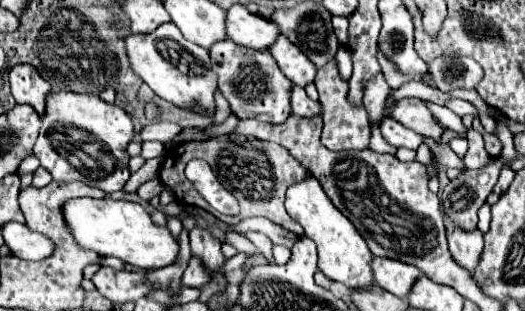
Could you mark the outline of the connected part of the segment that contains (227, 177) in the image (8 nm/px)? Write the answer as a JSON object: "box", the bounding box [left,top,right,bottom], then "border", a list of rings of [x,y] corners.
{"box":[159,136,309,236],"border":[[[229,136],[211,138],[207,142],[187,142],[187,144],[173,146],[163,158],[163,166],[161,166],[161,172],[159,172],[161,182],[173,190],[179,204],[197,206],[197,208],[203,208],[203,210],[207,210],[215,216],[215,210],[205,204],[203,196],[193,188],[193,184],[183,174],[187,162],[191,158],[205,160],[211,166],[211,170],[215,172],[217,180],[237,198],[237,202],[241,206],[241,212],[237,216],[221,216],[223,222],[239,224],[245,218],[263,216],[263,218],[269,218],[273,224],[279,224],[285,230],[289,230],[297,236],[303,234],[301,224],[297,224],[295,220],[289,218],[289,214],[285,212],[283,202],[285,202],[287,188],[295,182],[305,180],[309,176],[309,172],[285,148],[281,148],[277,144],[261,142],[261,140],[233,140]]]}

